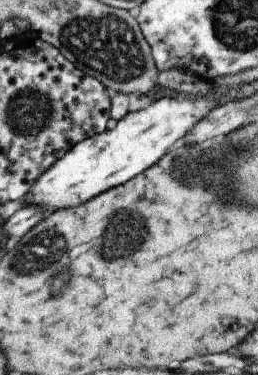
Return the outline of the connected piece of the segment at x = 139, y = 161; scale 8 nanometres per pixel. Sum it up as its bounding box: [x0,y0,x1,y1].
[24,95,221,214]

